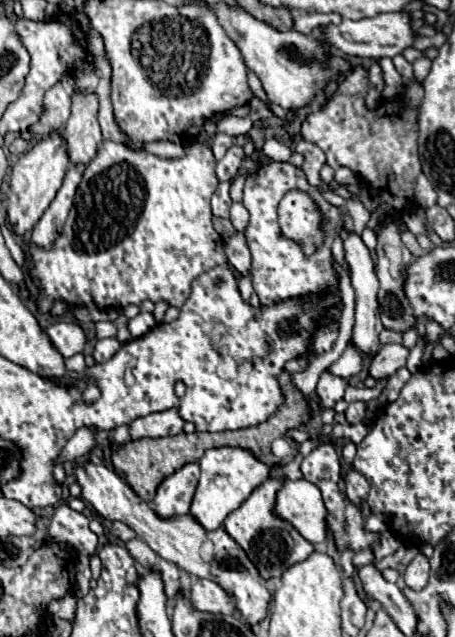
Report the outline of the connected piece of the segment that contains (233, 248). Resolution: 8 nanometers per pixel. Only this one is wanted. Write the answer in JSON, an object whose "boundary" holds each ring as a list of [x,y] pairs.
{"boundary":[[[235,232],[231,238],[227,238],[225,242],[225,254],[229,264],[239,272],[239,274],[247,274],[251,268],[251,254],[247,248],[247,240],[243,232]]]}

